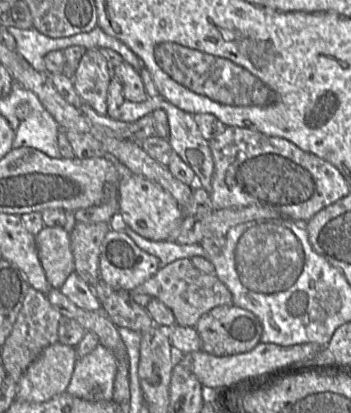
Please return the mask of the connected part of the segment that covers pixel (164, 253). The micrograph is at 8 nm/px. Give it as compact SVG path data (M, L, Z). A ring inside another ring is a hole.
M126 227L124 232L140 247L143 251L157 257L160 262L160 268L183 258L195 256L206 257L206 252L200 244L181 245L174 240L152 241L145 239Z

